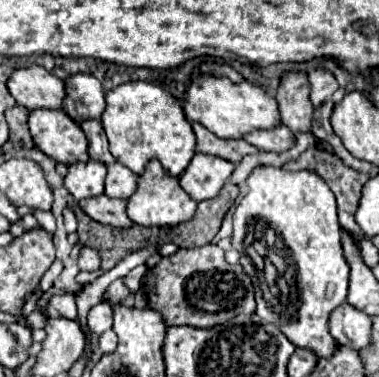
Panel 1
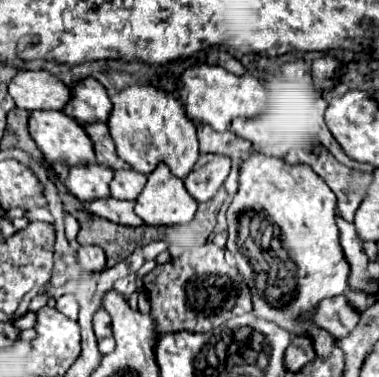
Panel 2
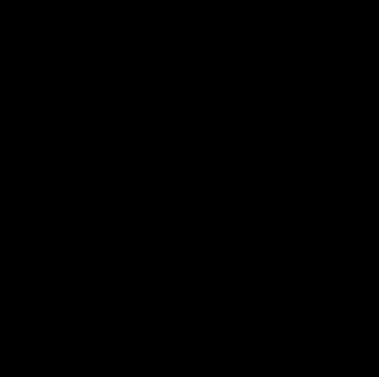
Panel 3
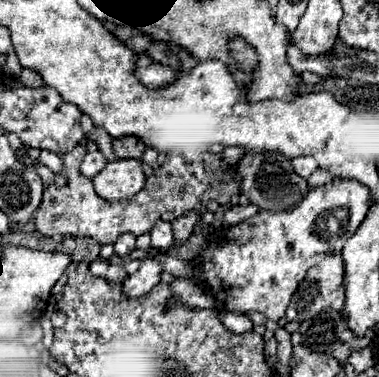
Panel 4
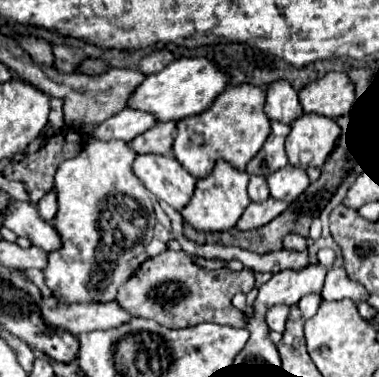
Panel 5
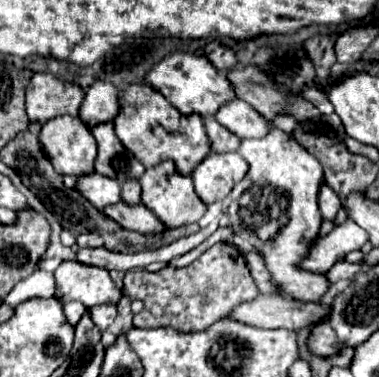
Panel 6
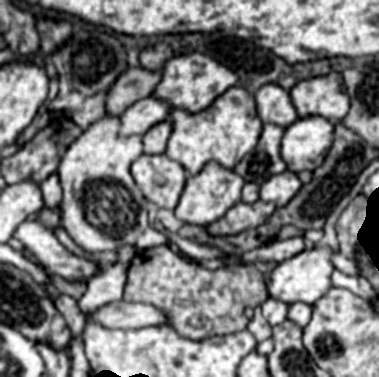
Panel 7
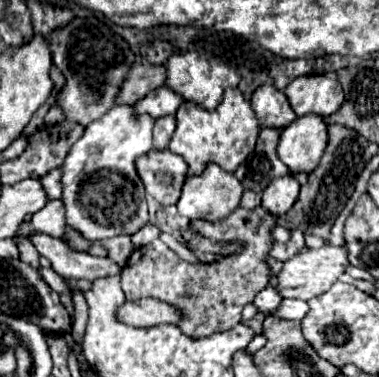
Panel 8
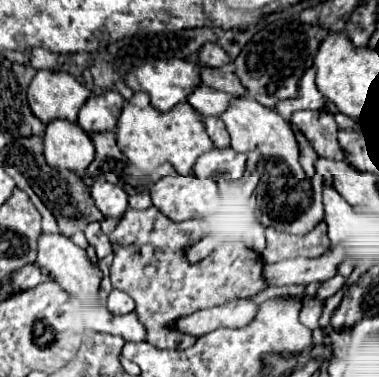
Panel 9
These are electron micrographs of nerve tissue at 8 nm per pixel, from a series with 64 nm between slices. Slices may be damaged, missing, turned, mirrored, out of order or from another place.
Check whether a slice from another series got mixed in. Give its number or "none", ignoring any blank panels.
4

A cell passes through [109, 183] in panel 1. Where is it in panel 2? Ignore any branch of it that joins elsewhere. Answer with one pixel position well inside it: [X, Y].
[129, 183]

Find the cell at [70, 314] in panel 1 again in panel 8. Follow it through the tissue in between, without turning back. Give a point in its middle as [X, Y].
[293, 310]

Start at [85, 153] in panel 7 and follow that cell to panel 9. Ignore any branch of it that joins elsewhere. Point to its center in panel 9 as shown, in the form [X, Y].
[290, 197]

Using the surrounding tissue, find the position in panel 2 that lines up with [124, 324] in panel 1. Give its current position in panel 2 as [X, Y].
[125, 329]

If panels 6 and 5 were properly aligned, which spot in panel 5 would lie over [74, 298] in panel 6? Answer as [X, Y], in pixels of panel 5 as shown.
[307, 295]

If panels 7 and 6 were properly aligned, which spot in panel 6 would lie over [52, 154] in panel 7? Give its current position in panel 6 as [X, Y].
[324, 153]

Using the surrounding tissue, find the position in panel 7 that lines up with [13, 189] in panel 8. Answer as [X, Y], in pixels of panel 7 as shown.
[16, 184]

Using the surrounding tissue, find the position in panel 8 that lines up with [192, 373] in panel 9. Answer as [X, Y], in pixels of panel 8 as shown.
[188, 364]

